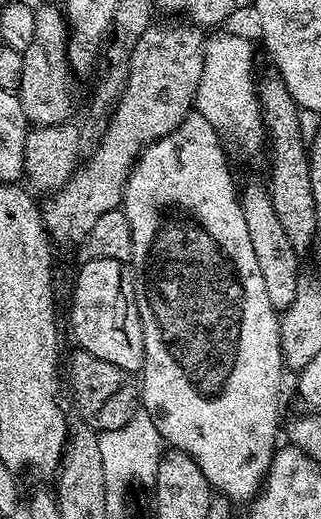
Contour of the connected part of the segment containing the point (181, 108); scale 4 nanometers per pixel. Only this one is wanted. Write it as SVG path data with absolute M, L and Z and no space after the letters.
M184 20L177 22L180 22L177 26L153 24L146 28L146 32L142 32L129 58L129 75L126 77L124 91L112 108L108 127L101 142L97 144L97 150L85 157L82 164L77 165L72 177L49 197L52 199L48 203L43 203L44 229L48 231L48 237L53 243L83 243L90 228L94 228L95 222L98 221L98 216L102 216L102 212L117 209L123 203L124 183L141 150L146 149L152 142L166 137L174 128L178 128L183 118L187 118L193 109L196 89L202 76L206 34L195 24L189 24Z

